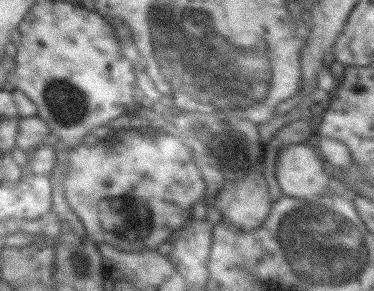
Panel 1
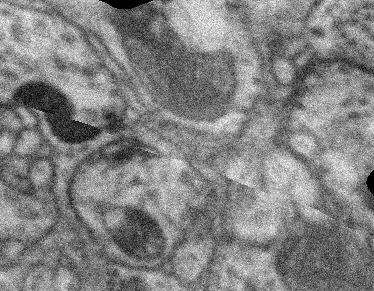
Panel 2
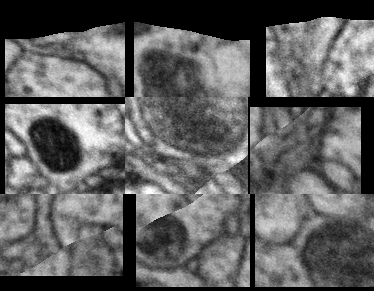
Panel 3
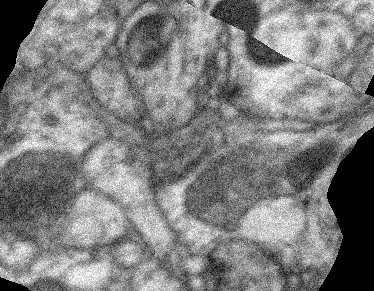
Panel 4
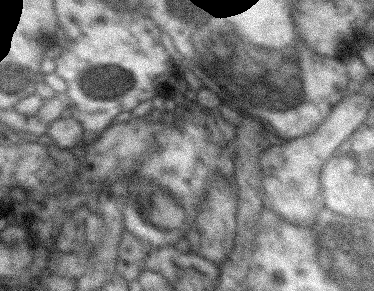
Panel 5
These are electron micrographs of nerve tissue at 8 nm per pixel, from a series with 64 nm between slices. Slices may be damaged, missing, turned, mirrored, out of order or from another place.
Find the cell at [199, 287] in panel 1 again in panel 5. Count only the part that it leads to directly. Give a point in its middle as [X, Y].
[214, 237]

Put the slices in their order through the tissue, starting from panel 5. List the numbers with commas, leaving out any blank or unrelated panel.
5, 4, 2, 3, 1

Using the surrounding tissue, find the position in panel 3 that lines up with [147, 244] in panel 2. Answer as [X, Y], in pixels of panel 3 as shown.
[170, 247]

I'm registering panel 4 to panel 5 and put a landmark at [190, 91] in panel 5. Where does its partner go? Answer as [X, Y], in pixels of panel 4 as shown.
[221, 121]

